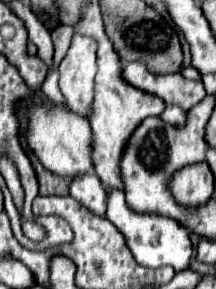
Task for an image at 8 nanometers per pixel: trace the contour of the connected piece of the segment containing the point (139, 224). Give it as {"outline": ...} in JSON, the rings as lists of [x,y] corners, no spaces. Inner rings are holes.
{"outline":[[[110,189],[110,201],[108,201],[106,217],[124,233],[126,245],[130,247],[138,265],[150,267],[150,269],[170,265],[170,267],[174,267],[176,273],[190,269],[190,261],[192,261],[192,255],[194,255],[194,245],[192,245],[188,229],[182,229],[182,225],[178,225],[178,221],[174,221],[170,217],[166,219],[166,217],[150,215],[150,213],[134,213],[126,205],[124,193],[118,193],[118,189]]]}

